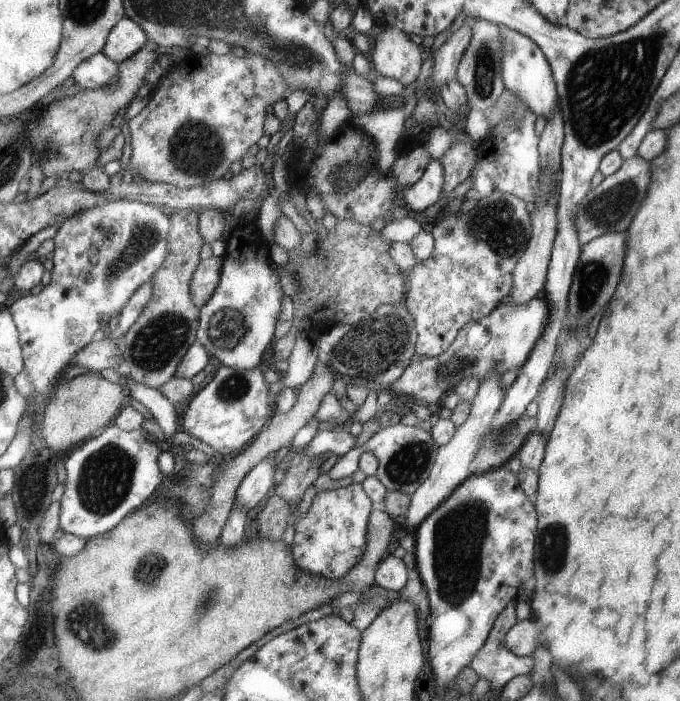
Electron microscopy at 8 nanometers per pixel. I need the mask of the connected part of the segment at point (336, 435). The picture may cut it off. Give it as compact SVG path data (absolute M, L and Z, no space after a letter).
M318 431L302 453L308 454L308 456L319 456L329 451L334 458L340 458L350 452L356 443L357 437L344 431Z

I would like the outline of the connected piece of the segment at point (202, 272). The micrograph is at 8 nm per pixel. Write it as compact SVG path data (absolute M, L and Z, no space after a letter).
M213 256L208 260L202 260L198 264L197 271L190 280L190 293L193 294L193 302L198 307L204 306L217 291L221 283L222 268L225 267L225 258Z

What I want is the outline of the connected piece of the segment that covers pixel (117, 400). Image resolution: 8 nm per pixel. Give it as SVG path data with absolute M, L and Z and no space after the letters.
M88 371L72 378L64 382L54 394L50 394L44 421L39 426L42 436L50 448L54 448L59 455L64 454L64 450L94 436L98 428L109 426L116 419L116 412L122 408L124 398L122 386L110 384L99 372Z

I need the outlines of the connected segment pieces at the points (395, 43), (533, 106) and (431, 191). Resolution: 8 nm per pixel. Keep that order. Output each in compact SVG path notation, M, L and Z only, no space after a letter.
M393 27L382 28L372 54L372 69L378 72L378 77L395 78L404 87L418 78L422 54L420 45L414 44L409 36Z
M500 25L500 38L502 38L502 80L505 88L526 103L536 118L542 116L544 120L550 120L550 116L561 109L556 82L546 56L528 36L503 25Z
M440 158L430 160L419 182L402 190L402 200L411 212L424 212L434 205L445 191L445 168Z

